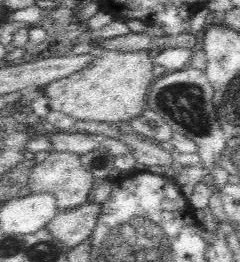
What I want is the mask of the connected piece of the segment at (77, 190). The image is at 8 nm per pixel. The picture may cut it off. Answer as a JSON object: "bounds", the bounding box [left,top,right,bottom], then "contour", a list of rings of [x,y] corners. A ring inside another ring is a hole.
{"bounds":[28,151,97,213],"contour":[[[52,151],[43,162],[35,165],[28,179],[31,193],[52,193],[56,196],[60,213],[89,203],[97,183],[94,174],[80,163],[79,154],[69,151]]]}

